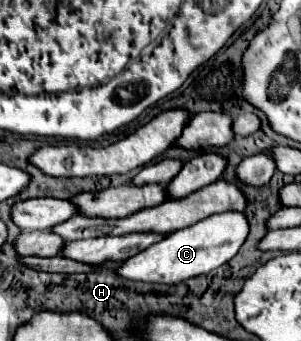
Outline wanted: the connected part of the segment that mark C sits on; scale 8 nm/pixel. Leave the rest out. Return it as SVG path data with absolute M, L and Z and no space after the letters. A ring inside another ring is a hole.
M227 211L223 215L211 215L211 219L203 219L191 227L185 227L183 231L175 231L173 235L167 235L167 239L161 239L159 243L153 243L151 247L123 261L115 273L119 277L145 283L181 283L225 265L245 243L247 235L249 223L243 213Z

